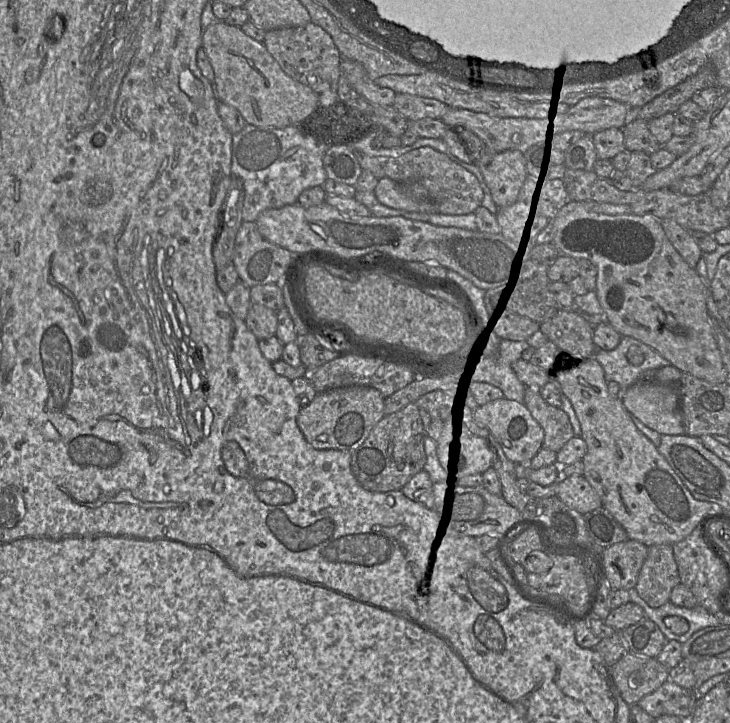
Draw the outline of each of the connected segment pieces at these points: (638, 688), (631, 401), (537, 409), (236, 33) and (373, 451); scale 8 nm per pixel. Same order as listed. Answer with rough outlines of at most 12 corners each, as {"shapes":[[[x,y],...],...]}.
{"shapes":[[[629,650],[609,671],[629,706],[669,679],[656,658]],[[675,384],[622,389],[626,410],[661,435],[684,435]],[[526,387],[523,404],[557,453],[575,436],[568,415]],[[216,21],[201,47],[217,99],[247,124],[299,126],[319,106],[264,44]],[[415,403],[351,452],[368,491],[401,490],[426,463]]]}

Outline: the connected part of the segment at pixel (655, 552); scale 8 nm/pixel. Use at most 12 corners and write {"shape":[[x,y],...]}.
{"shape":[[672,545],[648,547],[635,587],[652,608],[679,583]]}

